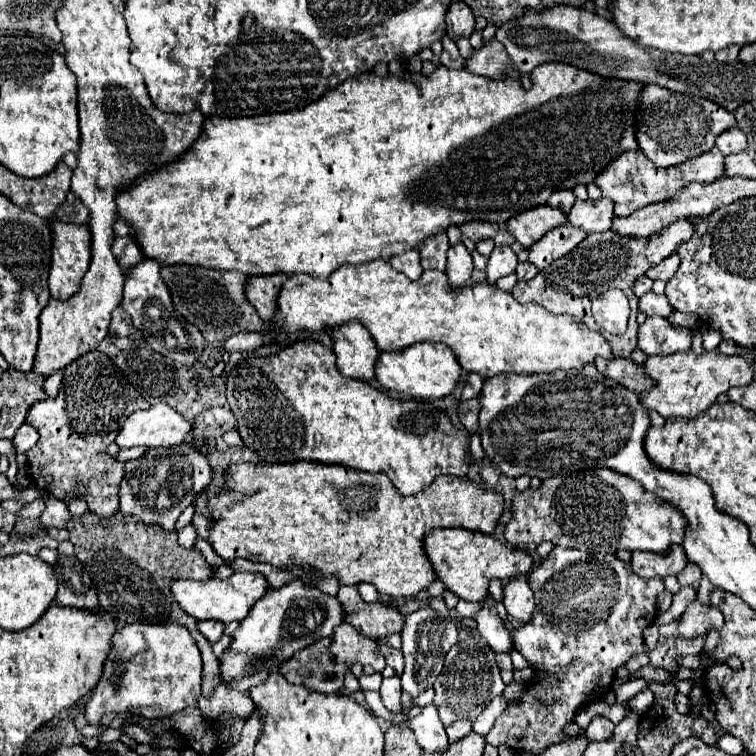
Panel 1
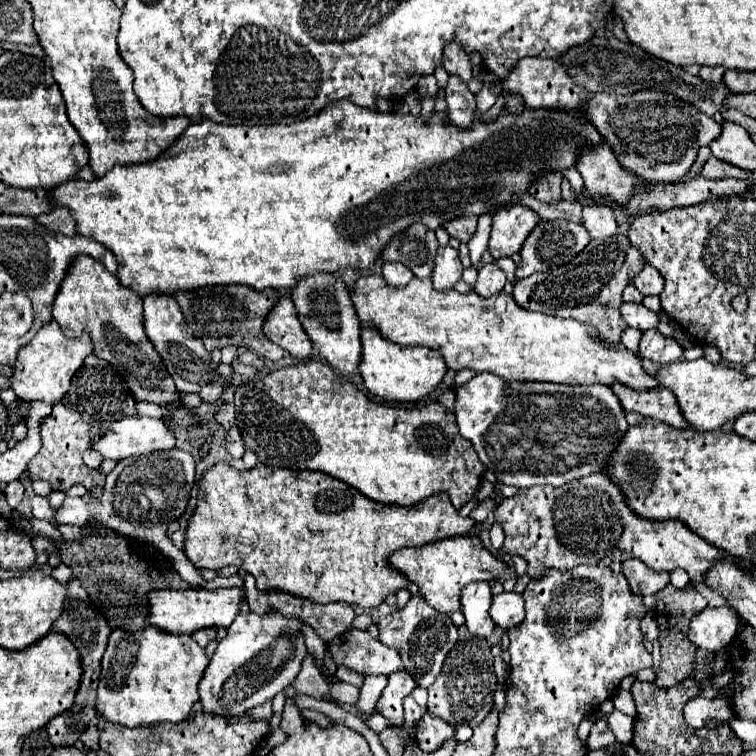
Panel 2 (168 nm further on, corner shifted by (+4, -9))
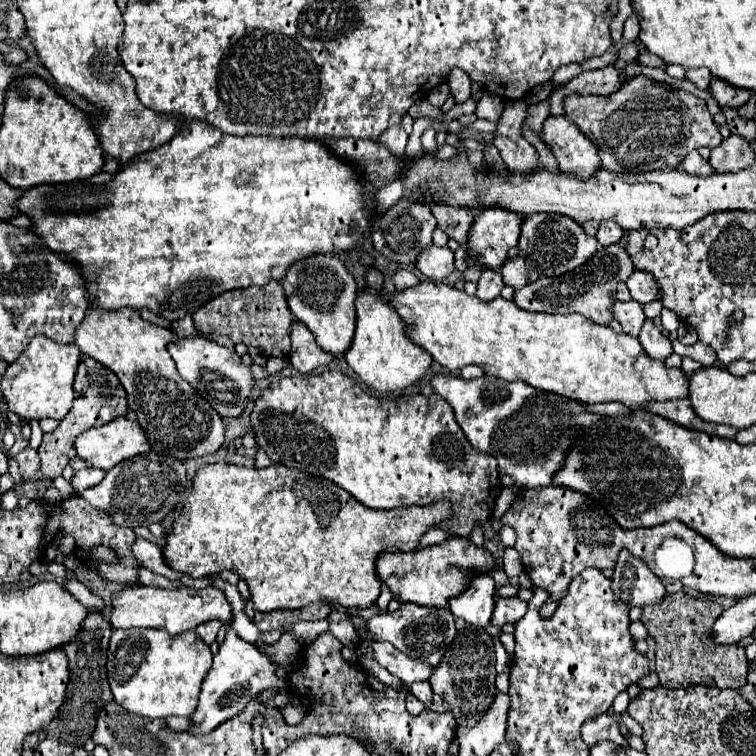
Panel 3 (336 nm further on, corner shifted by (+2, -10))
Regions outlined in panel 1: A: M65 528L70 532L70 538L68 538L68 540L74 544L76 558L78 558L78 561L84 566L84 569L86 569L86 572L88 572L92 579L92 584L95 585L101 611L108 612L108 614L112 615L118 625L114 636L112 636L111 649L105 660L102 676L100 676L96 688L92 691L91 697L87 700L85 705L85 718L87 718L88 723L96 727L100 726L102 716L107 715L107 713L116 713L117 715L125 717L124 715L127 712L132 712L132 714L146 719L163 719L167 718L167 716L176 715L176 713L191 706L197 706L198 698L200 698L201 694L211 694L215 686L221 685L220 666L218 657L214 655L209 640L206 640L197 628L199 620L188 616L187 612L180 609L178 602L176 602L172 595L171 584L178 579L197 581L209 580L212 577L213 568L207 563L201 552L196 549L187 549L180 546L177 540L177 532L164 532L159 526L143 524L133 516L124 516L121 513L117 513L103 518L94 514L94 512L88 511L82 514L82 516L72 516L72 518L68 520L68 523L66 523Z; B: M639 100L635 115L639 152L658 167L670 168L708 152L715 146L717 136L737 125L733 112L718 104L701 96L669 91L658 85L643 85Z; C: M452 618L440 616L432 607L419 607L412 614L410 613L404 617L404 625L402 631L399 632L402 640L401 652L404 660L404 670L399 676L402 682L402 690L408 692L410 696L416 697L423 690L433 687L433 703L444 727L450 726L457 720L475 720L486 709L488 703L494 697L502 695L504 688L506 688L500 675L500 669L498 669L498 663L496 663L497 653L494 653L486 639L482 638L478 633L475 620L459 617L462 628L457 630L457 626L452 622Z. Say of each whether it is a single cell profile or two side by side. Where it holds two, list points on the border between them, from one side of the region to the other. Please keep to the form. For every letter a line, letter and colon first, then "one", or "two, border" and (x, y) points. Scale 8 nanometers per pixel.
A: two, border (118, 626), (132, 622), (175, 622), (183, 625), (191, 633), (200, 652), (201, 693)
B: one
C: two, border (459, 630), (457, 632), (457, 639), (445, 653), (442, 669), (432, 681), (433, 686)

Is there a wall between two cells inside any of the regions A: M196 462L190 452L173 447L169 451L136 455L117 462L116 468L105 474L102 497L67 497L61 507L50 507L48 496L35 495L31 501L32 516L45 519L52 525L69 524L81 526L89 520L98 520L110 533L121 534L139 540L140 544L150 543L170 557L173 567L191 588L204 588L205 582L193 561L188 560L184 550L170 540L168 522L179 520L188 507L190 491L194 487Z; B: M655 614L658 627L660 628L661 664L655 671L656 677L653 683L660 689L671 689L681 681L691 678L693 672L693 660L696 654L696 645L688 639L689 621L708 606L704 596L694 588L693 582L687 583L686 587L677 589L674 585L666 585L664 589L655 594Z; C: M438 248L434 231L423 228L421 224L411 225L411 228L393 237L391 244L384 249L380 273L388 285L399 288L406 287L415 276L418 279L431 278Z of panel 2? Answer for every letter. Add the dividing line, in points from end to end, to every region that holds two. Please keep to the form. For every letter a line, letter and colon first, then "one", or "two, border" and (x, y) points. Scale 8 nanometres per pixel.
A: one
B: one
C: two, border (382, 262), (386, 260), (402, 262), (415, 275)

